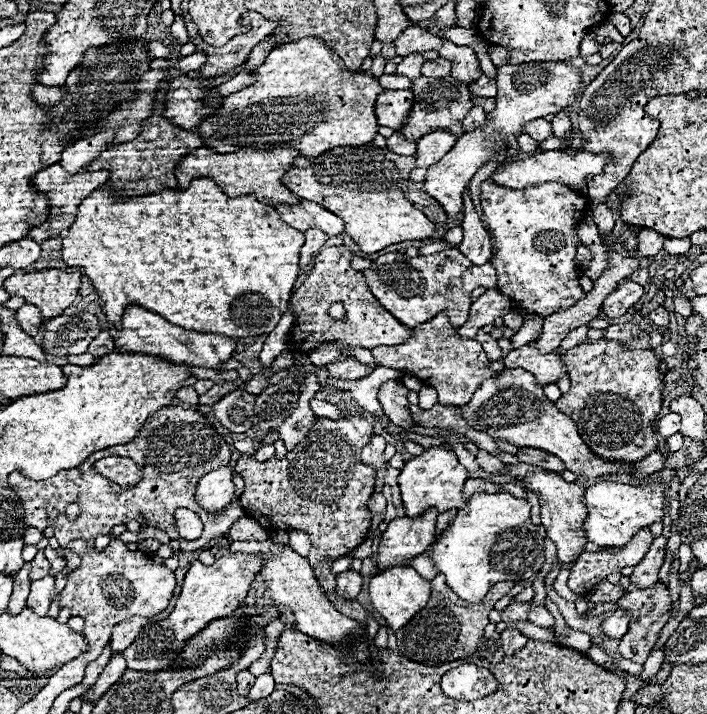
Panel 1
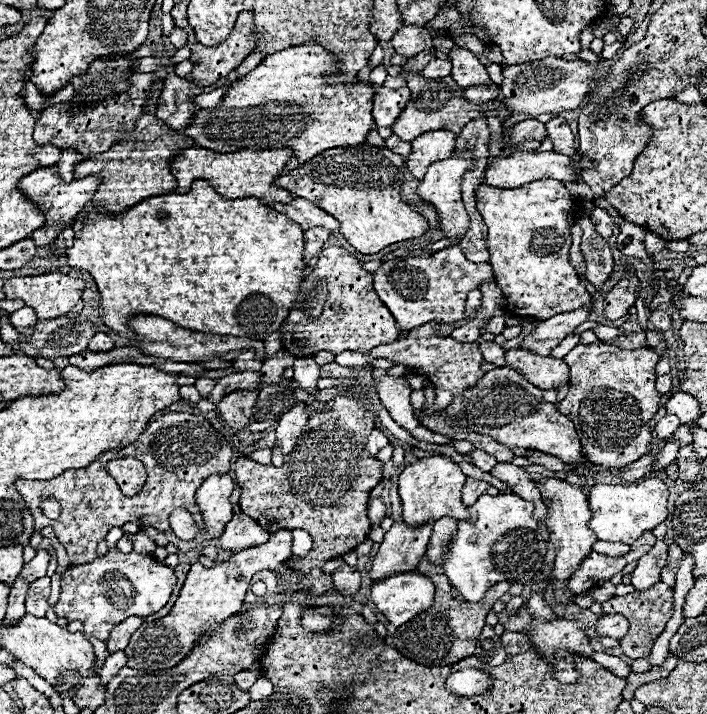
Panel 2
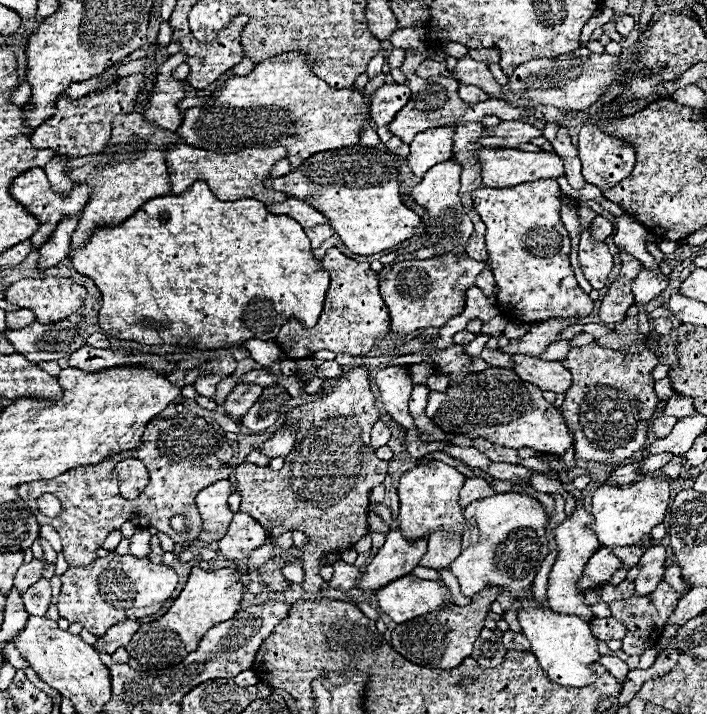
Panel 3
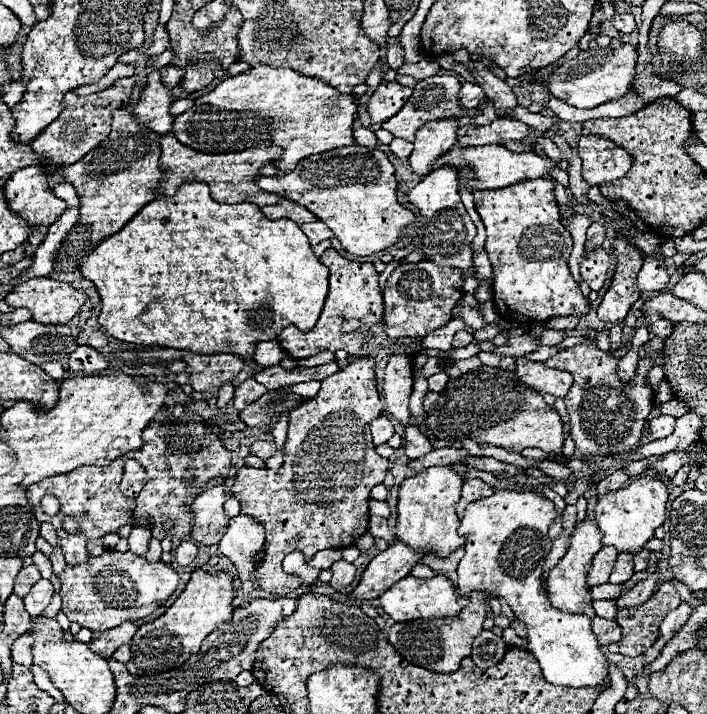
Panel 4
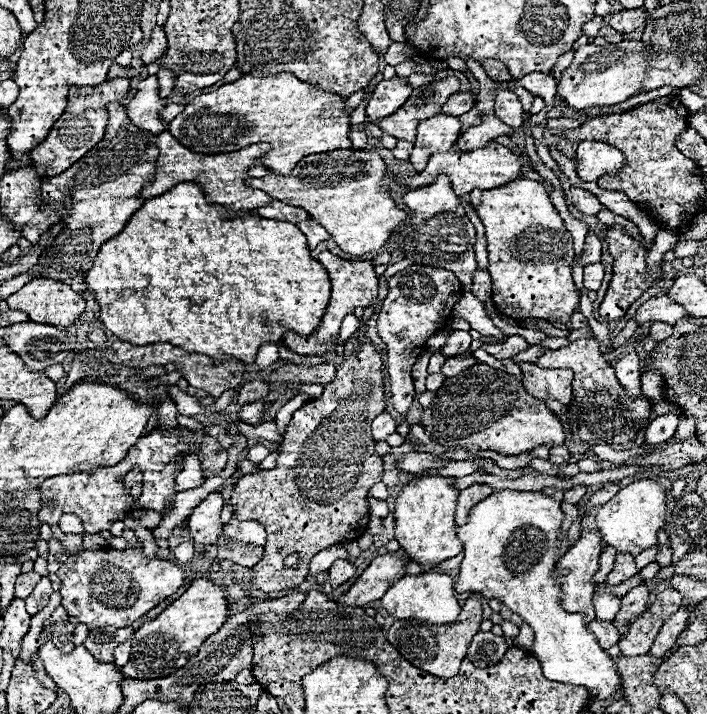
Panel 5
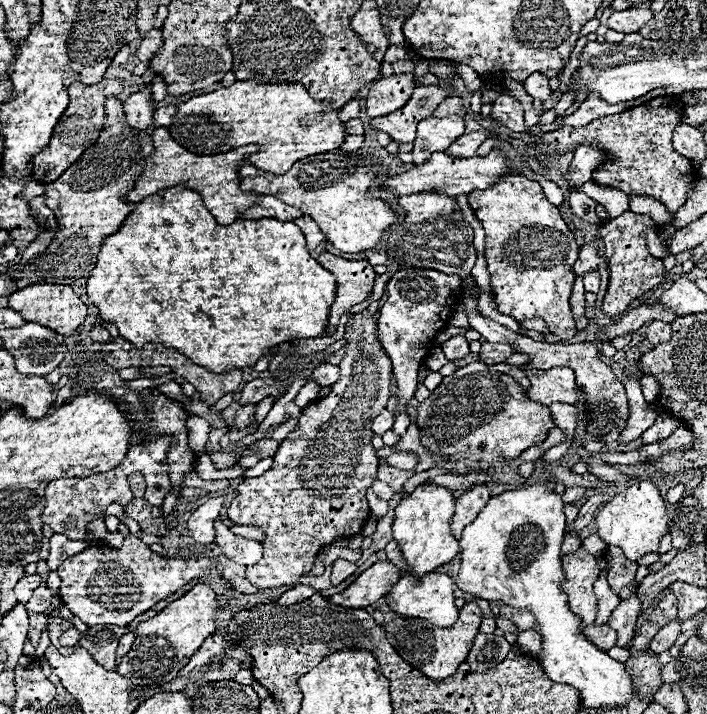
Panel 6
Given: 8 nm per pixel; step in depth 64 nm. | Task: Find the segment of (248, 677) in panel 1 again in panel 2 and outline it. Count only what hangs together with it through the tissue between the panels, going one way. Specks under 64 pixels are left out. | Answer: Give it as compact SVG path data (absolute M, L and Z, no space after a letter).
M238 672L236 676L234 676L234 680L236 680L236 686L240 688L240 690L250 690L250 686L258 680L258 676L254 674L254 672Z

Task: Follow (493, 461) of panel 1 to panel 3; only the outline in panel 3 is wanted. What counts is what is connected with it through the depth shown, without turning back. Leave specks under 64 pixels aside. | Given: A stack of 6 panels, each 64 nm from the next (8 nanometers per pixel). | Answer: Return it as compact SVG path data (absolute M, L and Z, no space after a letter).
M446 446L446 448L444 448L444 454L452 456L452 458L458 458L458 460L462 460L464 464L468 464L468 466L472 466L472 468L484 468L484 466L490 464L490 460L488 460L482 452L478 452L476 448Z

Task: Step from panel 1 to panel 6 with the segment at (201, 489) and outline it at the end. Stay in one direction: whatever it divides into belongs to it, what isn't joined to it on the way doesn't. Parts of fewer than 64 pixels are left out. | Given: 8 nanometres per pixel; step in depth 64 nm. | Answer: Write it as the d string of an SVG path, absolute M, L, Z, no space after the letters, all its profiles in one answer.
M210 498L198 510L192 512L188 520L190 538L198 544L212 544L214 542L214 520L218 518L222 508L222 498Z

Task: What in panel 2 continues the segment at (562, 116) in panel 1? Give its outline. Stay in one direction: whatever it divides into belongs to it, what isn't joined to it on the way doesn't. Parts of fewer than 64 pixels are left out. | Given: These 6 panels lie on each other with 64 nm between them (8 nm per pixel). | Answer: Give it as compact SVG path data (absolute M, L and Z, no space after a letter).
M554 118L554 120L546 122L546 134L548 134L546 138L552 140L552 144L554 144L554 148L552 148L554 152L562 152L562 154L566 154L570 158L578 156L574 144L572 144L570 126L568 126L568 122L564 118Z

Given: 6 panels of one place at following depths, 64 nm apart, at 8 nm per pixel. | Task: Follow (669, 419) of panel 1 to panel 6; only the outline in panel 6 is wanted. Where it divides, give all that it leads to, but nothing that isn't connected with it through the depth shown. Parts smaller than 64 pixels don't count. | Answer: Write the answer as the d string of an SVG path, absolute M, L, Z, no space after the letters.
M658 416L654 426L650 426L644 434L642 434L642 444L654 444L654 442L660 442L664 438L668 438L680 424L670 418L670 416Z

